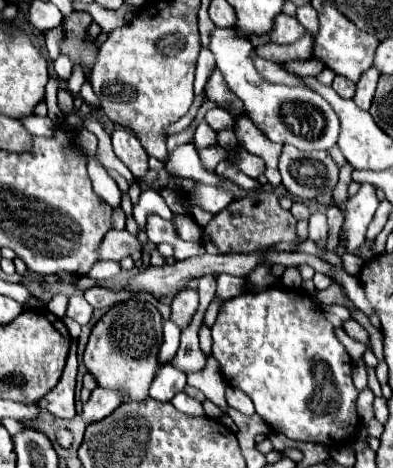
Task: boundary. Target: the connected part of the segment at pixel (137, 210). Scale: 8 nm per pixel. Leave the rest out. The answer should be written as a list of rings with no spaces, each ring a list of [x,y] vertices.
[[[155,189],[143,191],[141,197],[139,197],[139,201],[133,205],[133,217],[135,217],[135,221],[137,221],[137,225],[139,225],[141,229],[145,227],[147,215],[151,215],[151,213],[157,213],[159,217],[167,219],[167,221],[171,221],[171,217],[173,217],[173,213],[171,213],[171,210],[167,207],[165,199],[163,199],[163,197],[159,195],[159,191],[155,191]]]

